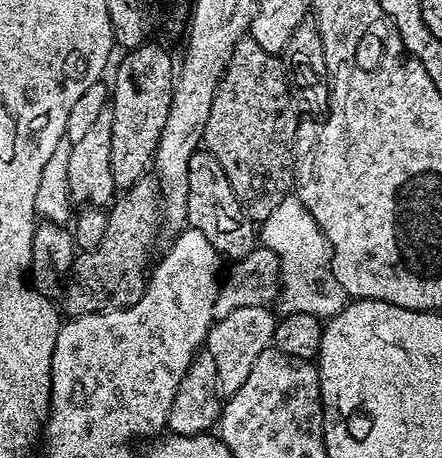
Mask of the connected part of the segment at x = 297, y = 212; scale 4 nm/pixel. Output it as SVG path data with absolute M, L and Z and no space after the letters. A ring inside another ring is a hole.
M285 198L271 210L271 214L259 226L260 243L277 255L280 264L279 301L281 312L285 314L311 314L318 318L334 316L339 311L339 303L325 289L327 280L327 254L322 243L313 238L300 236L301 224L297 220L305 220L307 213L296 199Z

